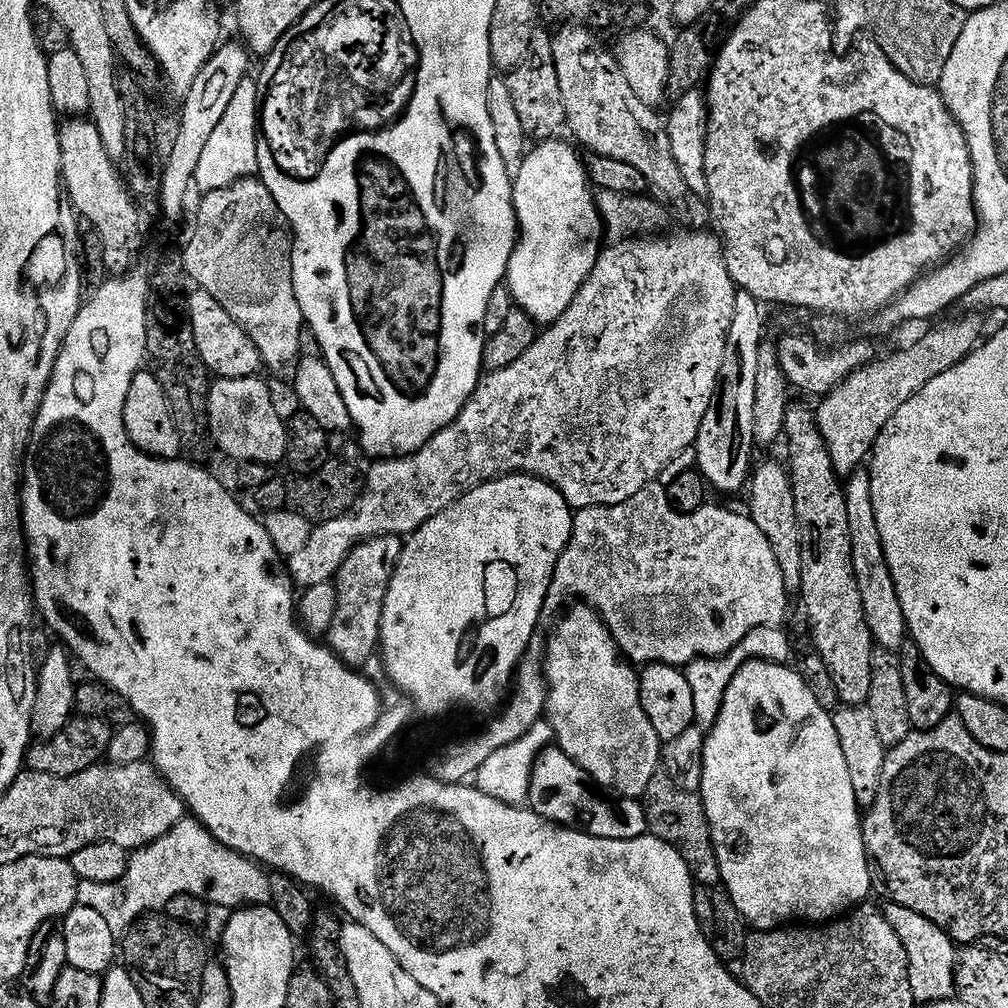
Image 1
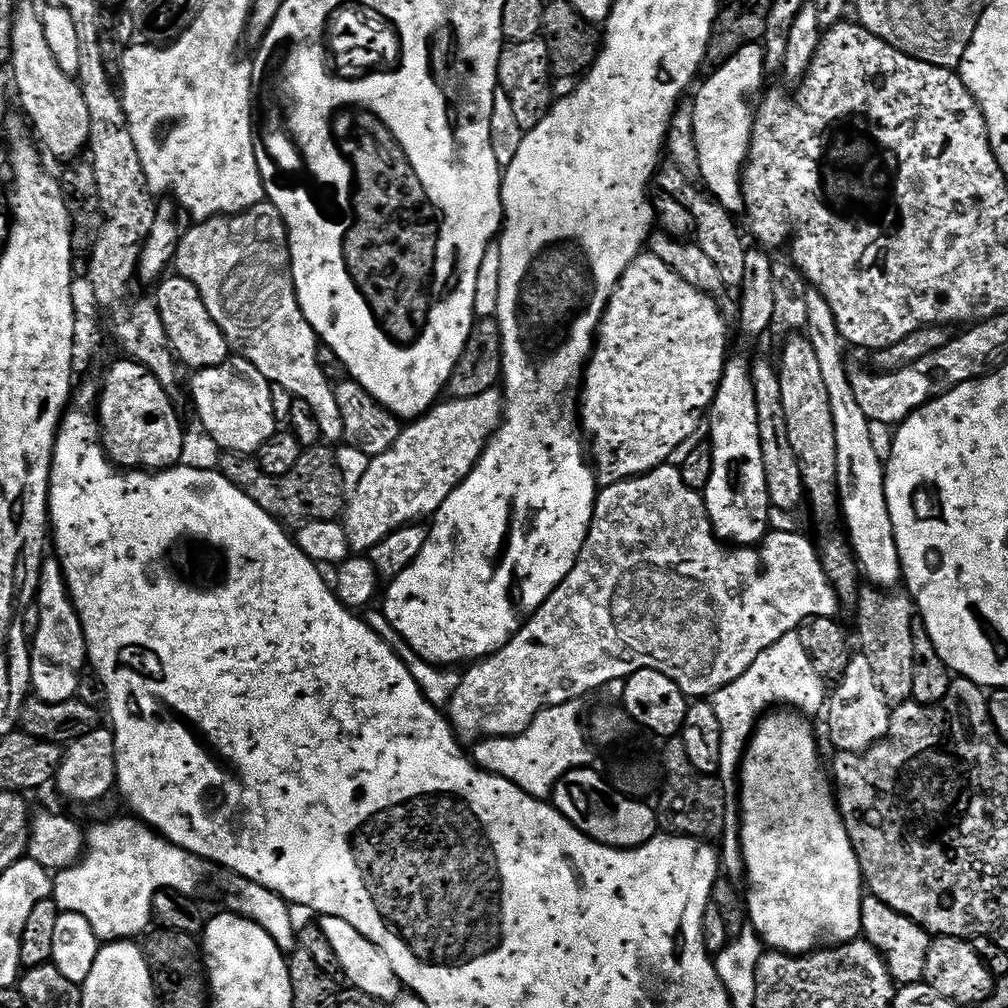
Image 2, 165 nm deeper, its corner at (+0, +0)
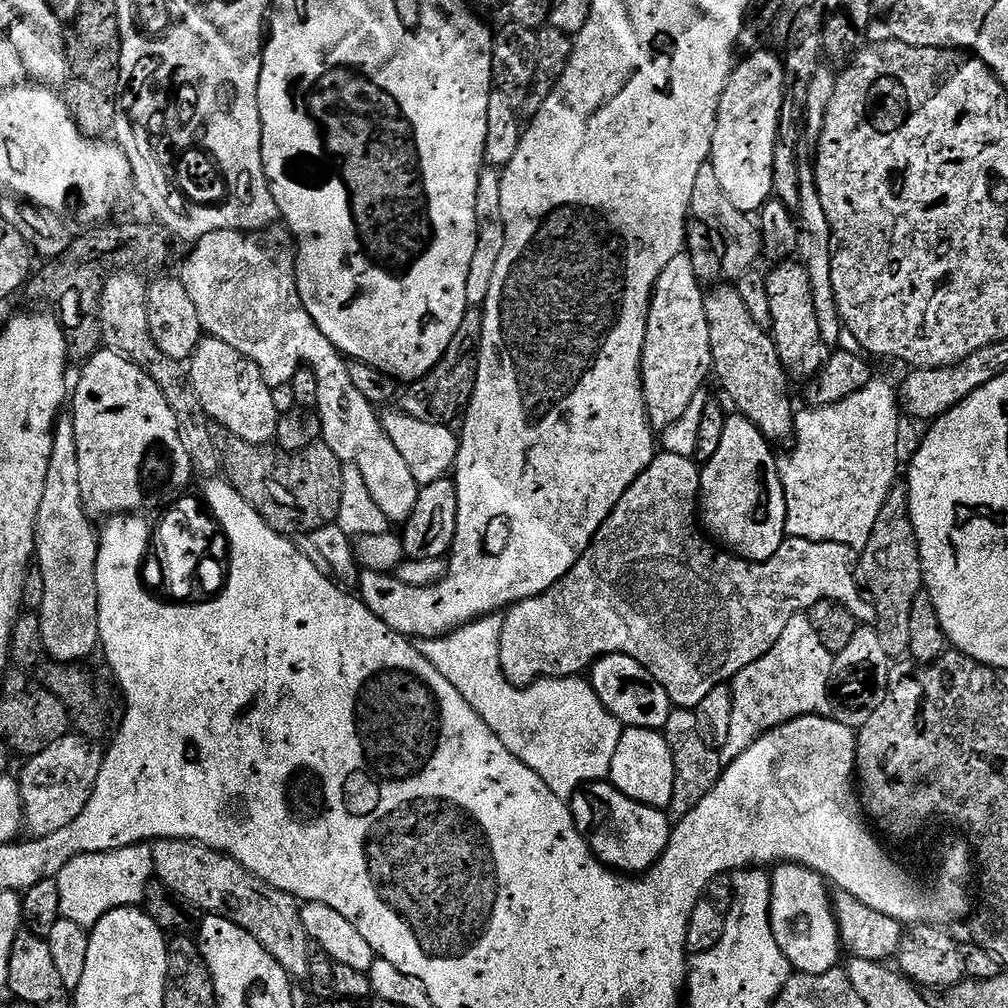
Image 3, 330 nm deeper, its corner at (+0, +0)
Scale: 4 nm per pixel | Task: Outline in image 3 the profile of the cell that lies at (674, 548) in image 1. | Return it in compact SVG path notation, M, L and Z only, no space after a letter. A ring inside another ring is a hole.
M661 451L650 462L650 466L646 466L646 470L638 474L638 478L626 490L626 494L622 494L618 506L614 506L606 522L602 522L602 526L596 531L596 537L578 558L575 566L550 590L529 600L521 600L519 604L513 604L503 613L500 675L516 688L529 688L537 680L549 678L561 680L564 676L580 676L587 673L601 656L629 656L660 683L662 690L666 690L666 694L672 699L677 709L694 710L710 690L714 690L720 684L728 684L739 672L746 670L746 666L758 662L758 658L766 655L774 646L774 642L782 638L782 630L786 622L790 622L790 618L807 613L808 609L813 608L820 600L838 602L846 606L846 610L850 610L850 614L854 614L854 618L861 625L871 625L876 618L876 607L873 606L862 587L862 581L858 575L858 560L854 552L852 556L852 552L853 549L846 544L788 538L782 546L778 546L778 554L774 554L774 558L770 558L765 564L754 564L751 560L741 560L739 556L721 554L717 545L706 539L698 523L698 468L693 457Z

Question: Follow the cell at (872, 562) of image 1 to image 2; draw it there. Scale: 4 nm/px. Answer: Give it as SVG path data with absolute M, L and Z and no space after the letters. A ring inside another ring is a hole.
M809 287L805 294L808 323L806 335L818 354L818 366L822 366L822 382L826 382L826 394L830 396L830 414L834 418L834 438L836 439L836 486L840 493L839 511L848 527L846 539L852 546L852 555L865 581L873 589L892 590L901 583L900 566L901 541L896 541L897 525L890 522L890 510L886 502L884 466L882 452L872 441L873 421L862 414L862 406L854 398L849 369L844 366L846 341L838 330L838 322L830 310L830 302L820 293L820 289Z

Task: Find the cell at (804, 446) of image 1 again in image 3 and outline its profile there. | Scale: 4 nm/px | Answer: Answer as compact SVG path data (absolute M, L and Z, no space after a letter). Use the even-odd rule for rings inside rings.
M777 263L772 268L774 270L769 274L768 280L763 281L763 285L764 293L768 296L772 319L770 335L777 346L778 358L781 359L782 366L793 381L808 382L824 367L826 347L815 314L810 274L803 263L794 263Z

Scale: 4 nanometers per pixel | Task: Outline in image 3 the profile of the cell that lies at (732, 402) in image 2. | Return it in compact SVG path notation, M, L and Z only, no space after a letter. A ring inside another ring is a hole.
M732 414L725 422L718 450L698 472L698 520L703 531L721 549L754 564L765 564L774 558L778 546L786 539L780 469L777 457L772 457L772 450L773 445L747 417ZM767 508L776 513L771 516Z

